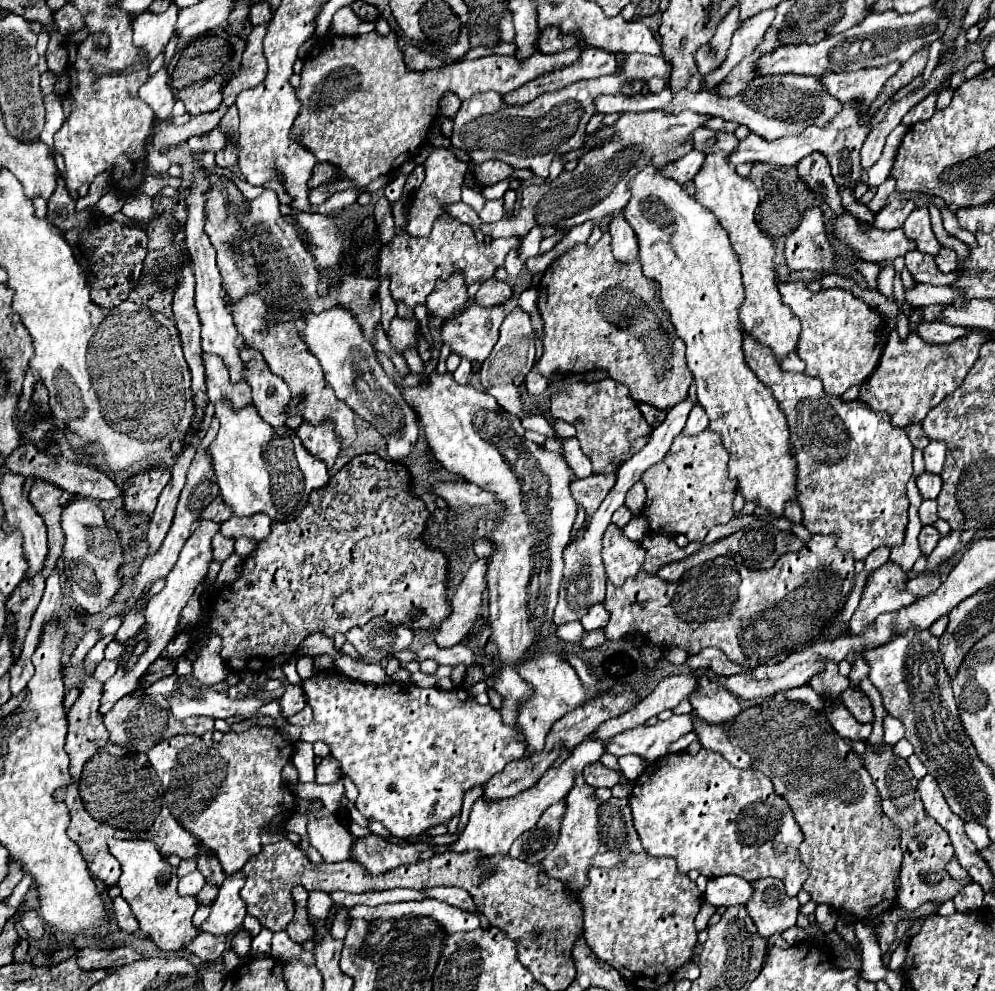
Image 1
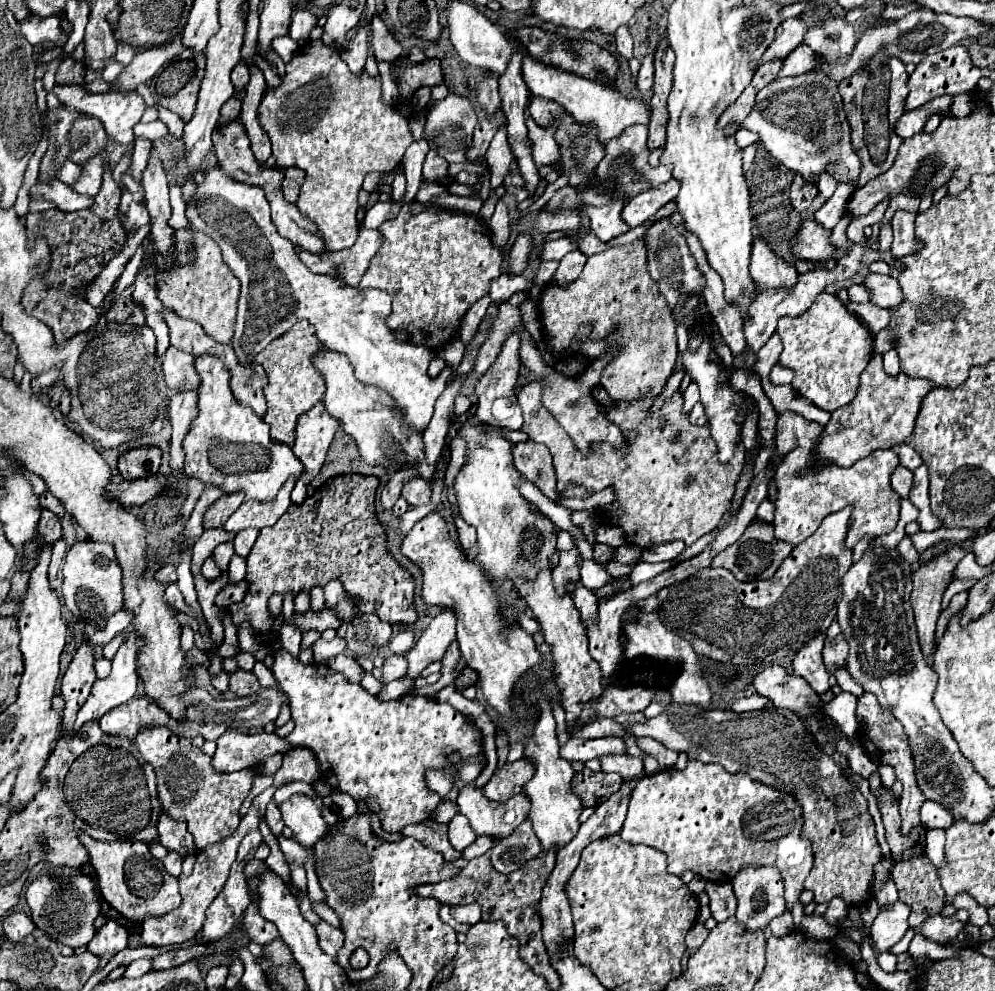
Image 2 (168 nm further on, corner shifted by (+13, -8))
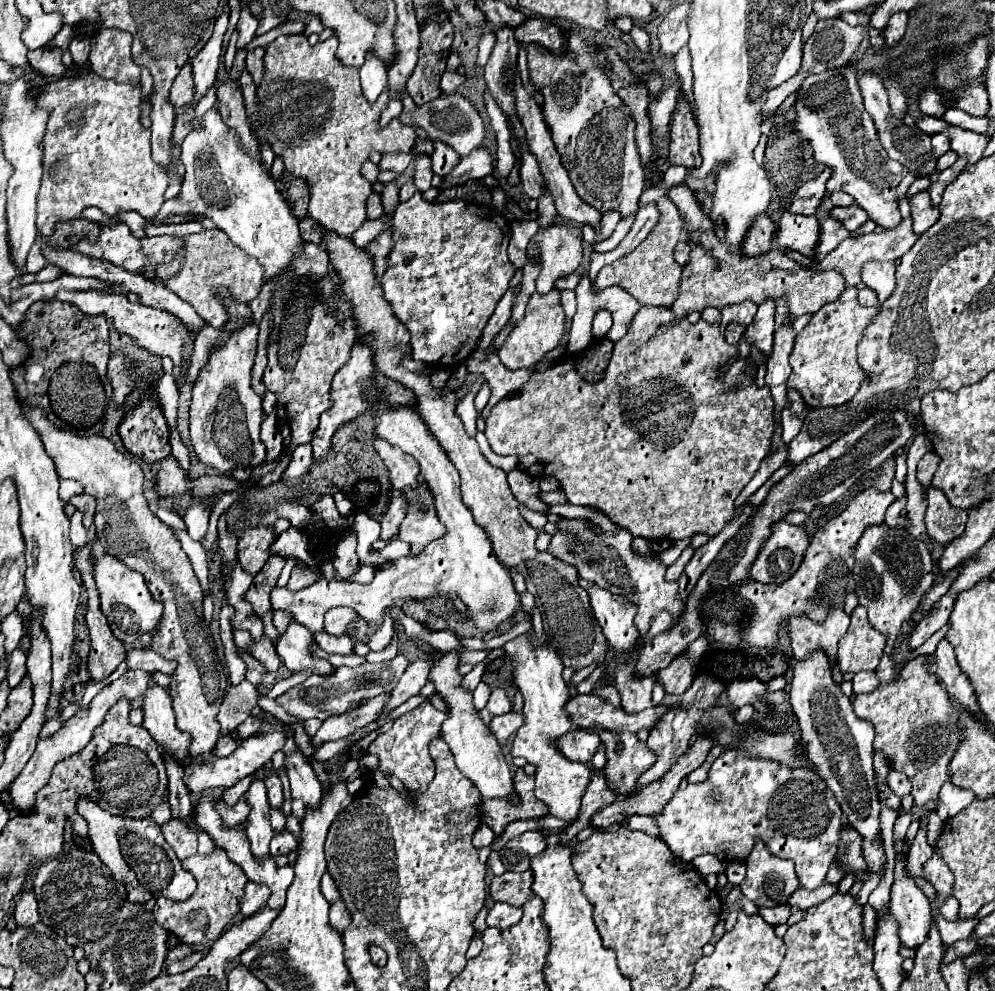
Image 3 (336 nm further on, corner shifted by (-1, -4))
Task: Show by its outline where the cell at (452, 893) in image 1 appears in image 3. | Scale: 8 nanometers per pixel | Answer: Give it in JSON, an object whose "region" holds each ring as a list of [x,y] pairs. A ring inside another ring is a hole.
{"region":[[[494,903],[488,911],[488,925],[490,927],[512,927],[522,919],[522,909],[508,905],[508,903]]]}

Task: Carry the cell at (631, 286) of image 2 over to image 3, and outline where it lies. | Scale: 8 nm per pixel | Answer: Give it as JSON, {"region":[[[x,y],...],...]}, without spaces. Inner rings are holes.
{"region":[[[660,197],[656,201],[656,205],[660,211],[660,221],[652,229],[652,233],[632,253],[628,253],[628,257],[622,257],[620,261],[614,261],[612,265],[606,265],[600,269],[600,273],[596,277],[598,291],[618,285],[618,287],[626,289],[640,305],[670,307],[676,301],[676,293],[680,289],[678,285],[680,285],[682,267],[674,261],[672,249],[678,243],[678,239],[682,239],[686,235],[686,231],[684,231],[684,223],[682,223],[682,217],[680,217],[676,205],[668,197]]]}

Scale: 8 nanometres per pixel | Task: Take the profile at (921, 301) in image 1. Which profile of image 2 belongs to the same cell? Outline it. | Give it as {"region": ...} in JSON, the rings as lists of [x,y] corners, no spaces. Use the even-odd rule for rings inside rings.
{"region":[[[870,273],[864,279],[864,283],[872,291],[872,303],[874,305],[888,307],[888,309],[898,309],[904,303],[902,289],[900,289],[900,285],[898,285],[898,281],[894,277]]]}

